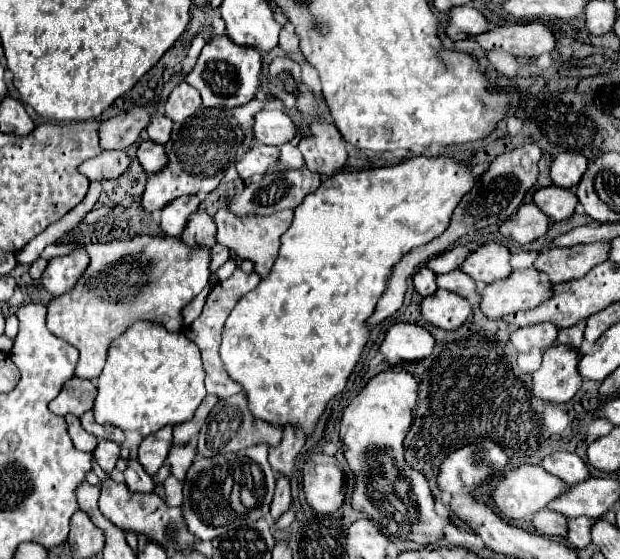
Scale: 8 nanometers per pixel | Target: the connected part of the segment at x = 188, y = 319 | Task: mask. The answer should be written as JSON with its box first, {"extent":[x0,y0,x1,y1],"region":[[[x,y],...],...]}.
{"extent":[183,282,213,327],"region":[[[209,282],[204,290],[199,293],[183,310],[183,324],[184,327],[189,326],[191,322],[194,322],[201,314],[204,305],[206,303],[207,296],[211,292],[211,288],[213,288],[213,284]]]}

